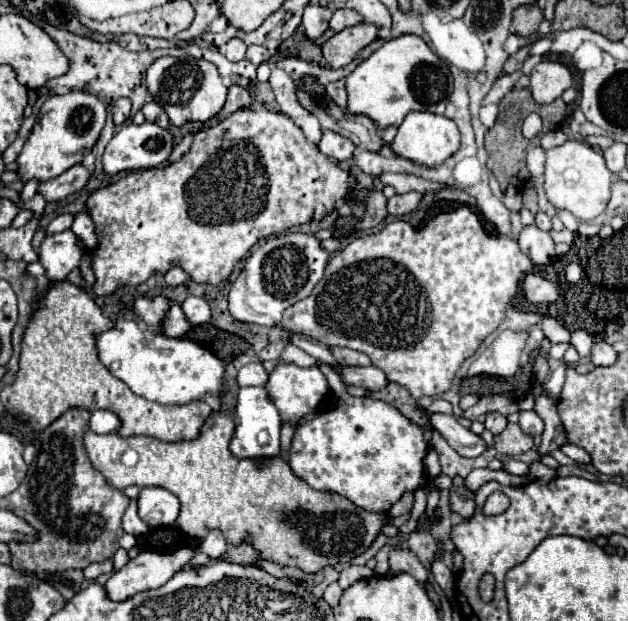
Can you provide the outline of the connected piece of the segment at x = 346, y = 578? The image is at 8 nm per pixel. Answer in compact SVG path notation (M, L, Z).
M348 566L346 570L340 572L338 584L346 590L346 588L350 588L354 582L364 580L364 578L372 578L372 576L374 576L374 572L372 572L368 566Z

